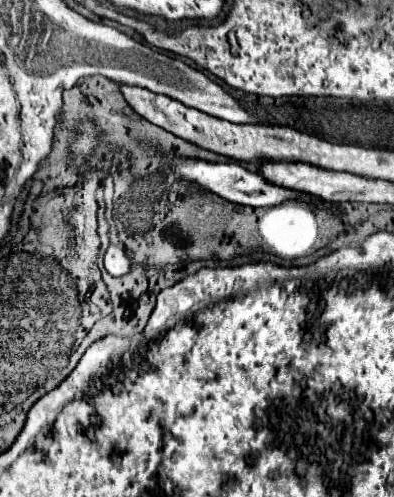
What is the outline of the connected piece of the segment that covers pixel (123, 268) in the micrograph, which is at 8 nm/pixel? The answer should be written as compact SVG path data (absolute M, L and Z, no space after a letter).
M111 245L107 249L107 253L105 253L105 269L113 277L121 277L121 275L129 273L131 259L129 259L129 255L127 255L123 245Z

